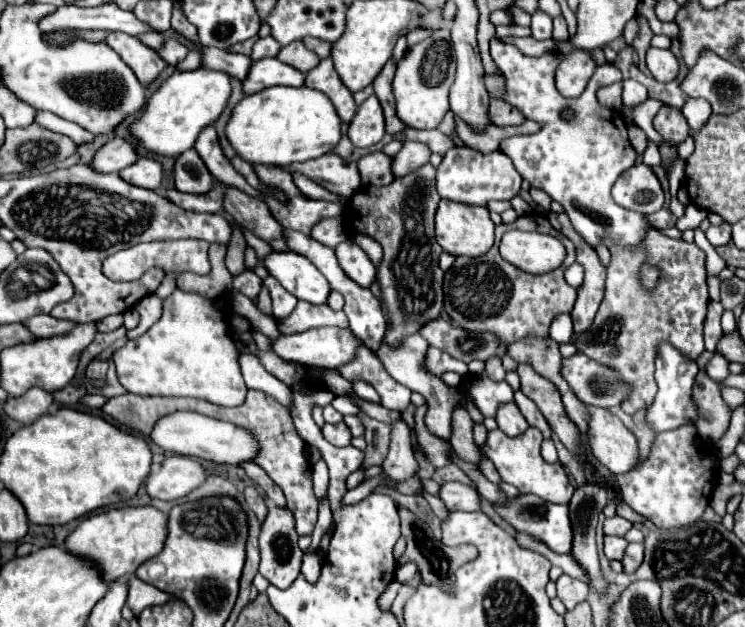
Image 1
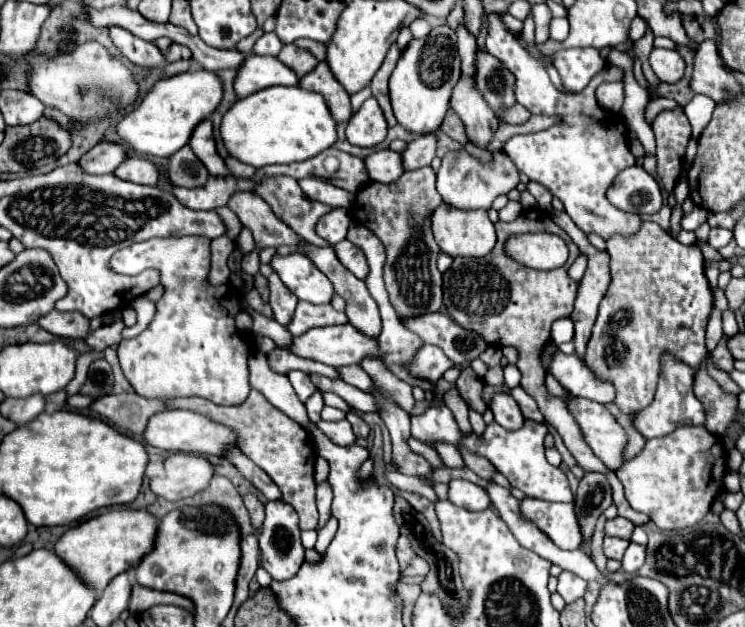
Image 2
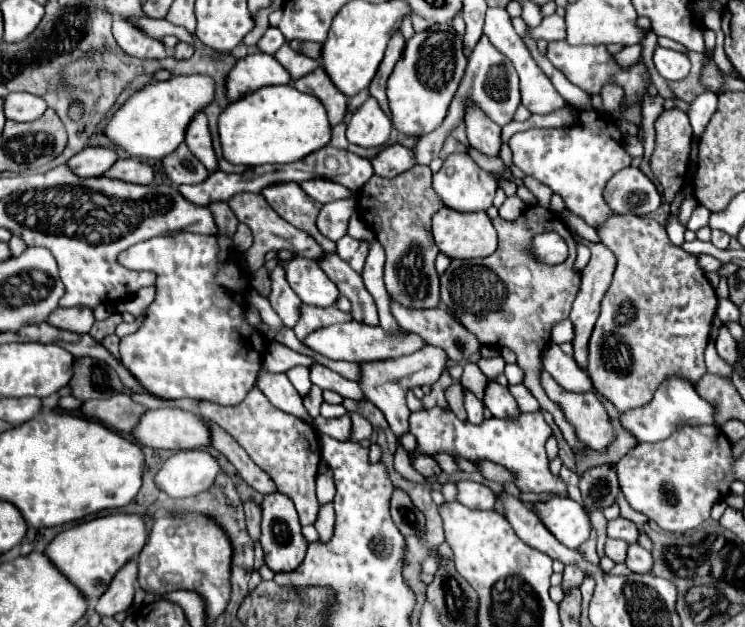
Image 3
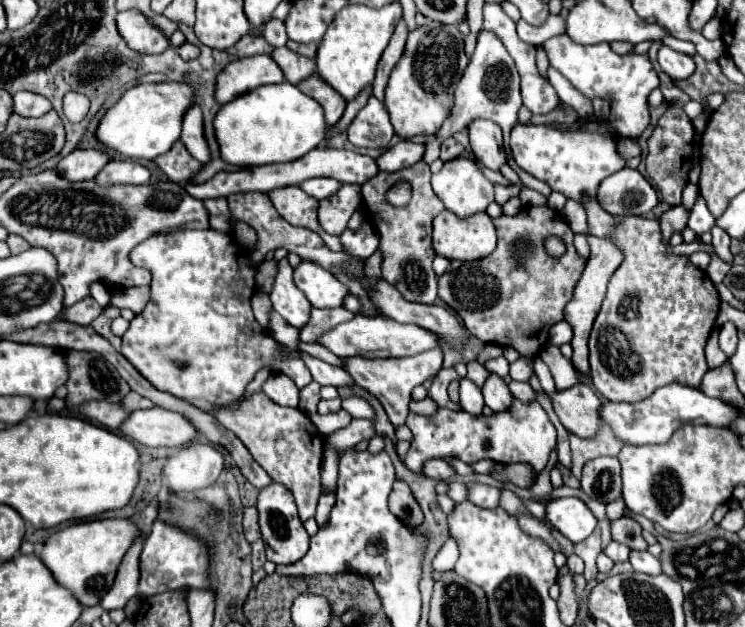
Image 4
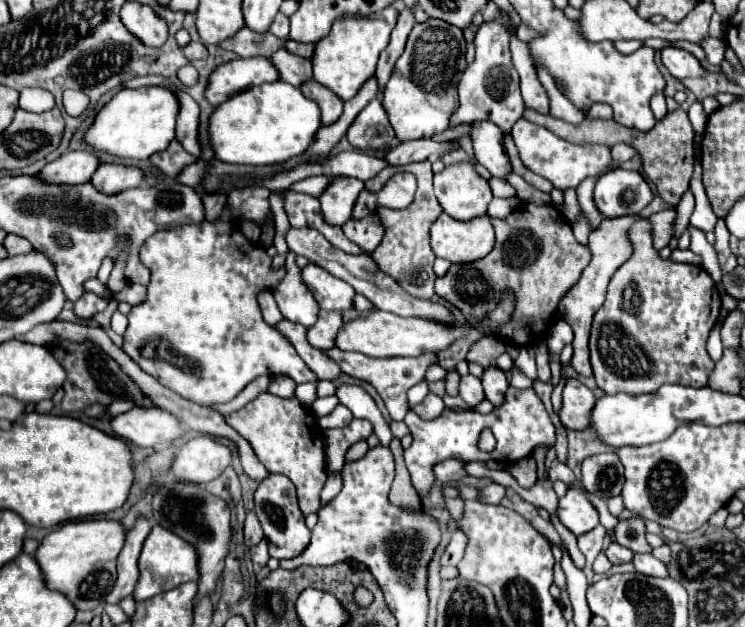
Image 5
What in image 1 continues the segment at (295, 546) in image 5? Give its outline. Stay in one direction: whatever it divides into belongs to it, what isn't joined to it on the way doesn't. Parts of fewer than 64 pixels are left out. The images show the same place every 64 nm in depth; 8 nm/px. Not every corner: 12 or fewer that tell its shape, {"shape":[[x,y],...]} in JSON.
{"shape":[[268,508],[260,532],[260,574],[288,588],[302,566],[296,520]]}

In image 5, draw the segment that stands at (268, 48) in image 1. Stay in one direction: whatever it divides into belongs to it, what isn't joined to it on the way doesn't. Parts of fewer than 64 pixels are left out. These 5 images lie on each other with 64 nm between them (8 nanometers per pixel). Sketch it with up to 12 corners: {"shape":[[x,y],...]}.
{"shape":[[276,14],[270,28],[278,38],[288,38],[290,18]]}

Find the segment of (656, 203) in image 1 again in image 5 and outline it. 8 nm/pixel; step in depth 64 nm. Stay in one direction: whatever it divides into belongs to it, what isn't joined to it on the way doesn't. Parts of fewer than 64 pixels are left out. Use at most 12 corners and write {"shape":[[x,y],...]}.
{"shape":[[642,174],[600,176],[594,204],[606,218],[632,216],[652,200]]}

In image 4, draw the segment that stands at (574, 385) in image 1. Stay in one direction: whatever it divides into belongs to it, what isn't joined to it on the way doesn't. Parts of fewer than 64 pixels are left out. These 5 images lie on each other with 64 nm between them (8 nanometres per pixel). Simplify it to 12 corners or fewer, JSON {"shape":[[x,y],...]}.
{"shape":[[556,346],[540,350],[558,390],[578,382],[578,372]]}

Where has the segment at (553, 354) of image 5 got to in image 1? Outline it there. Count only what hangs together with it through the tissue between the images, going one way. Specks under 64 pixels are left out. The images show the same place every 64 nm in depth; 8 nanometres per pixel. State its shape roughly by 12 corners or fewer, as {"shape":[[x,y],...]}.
{"shape":[[556,316],[550,338],[558,344],[572,342],[570,316]]}

